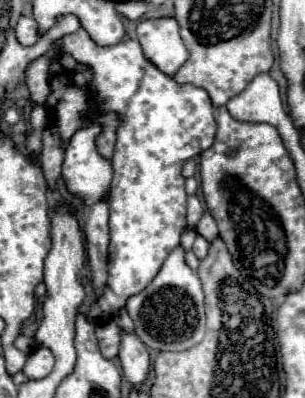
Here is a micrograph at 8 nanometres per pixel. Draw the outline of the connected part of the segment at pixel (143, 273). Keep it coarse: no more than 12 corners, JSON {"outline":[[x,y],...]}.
{"outline":[[138,41],[64,51],[122,117],[108,279],[112,321],[186,229],[182,165],[214,143],[208,93],[160,73]]}

